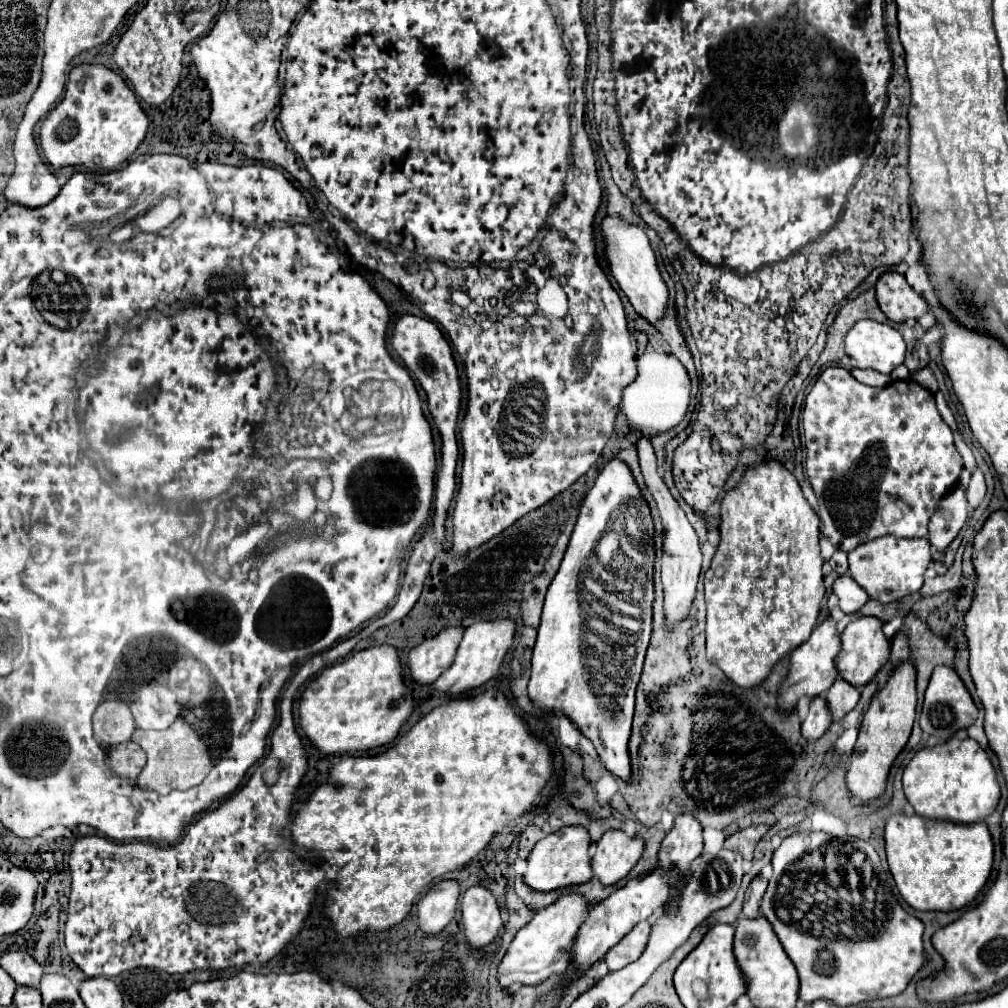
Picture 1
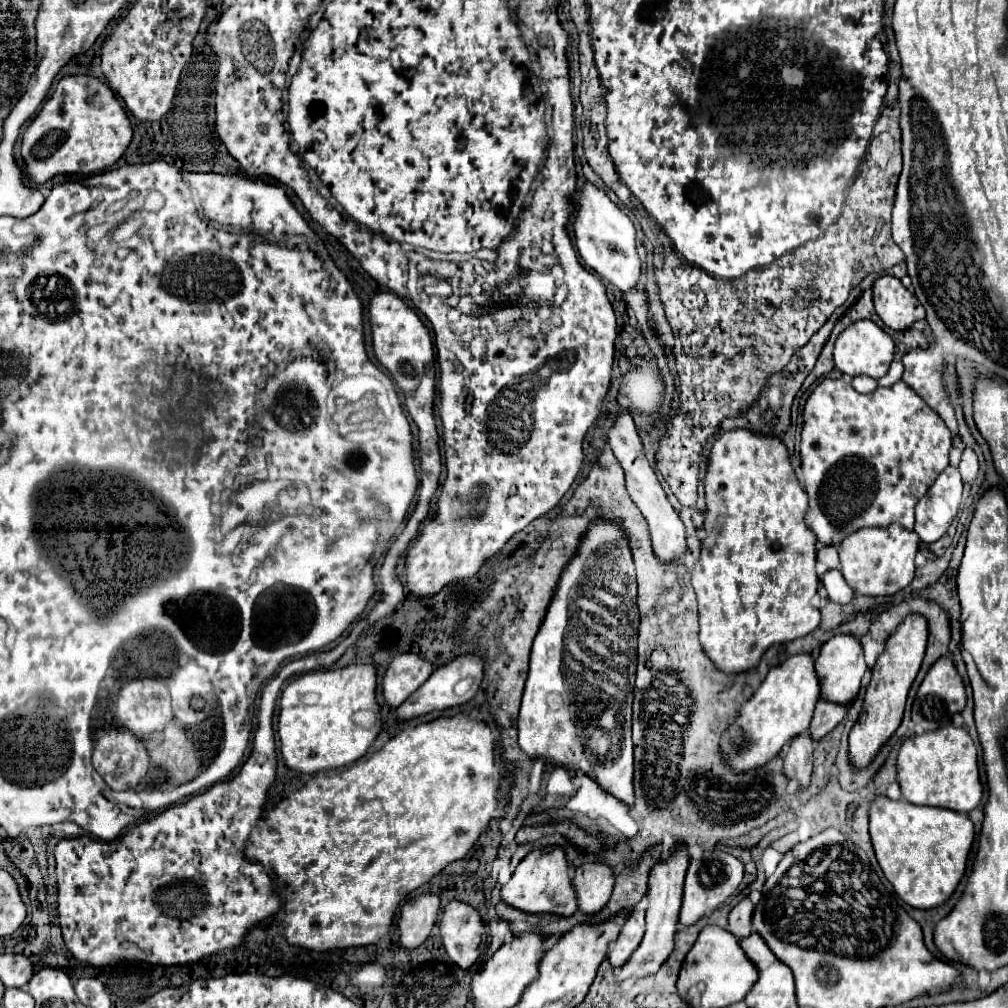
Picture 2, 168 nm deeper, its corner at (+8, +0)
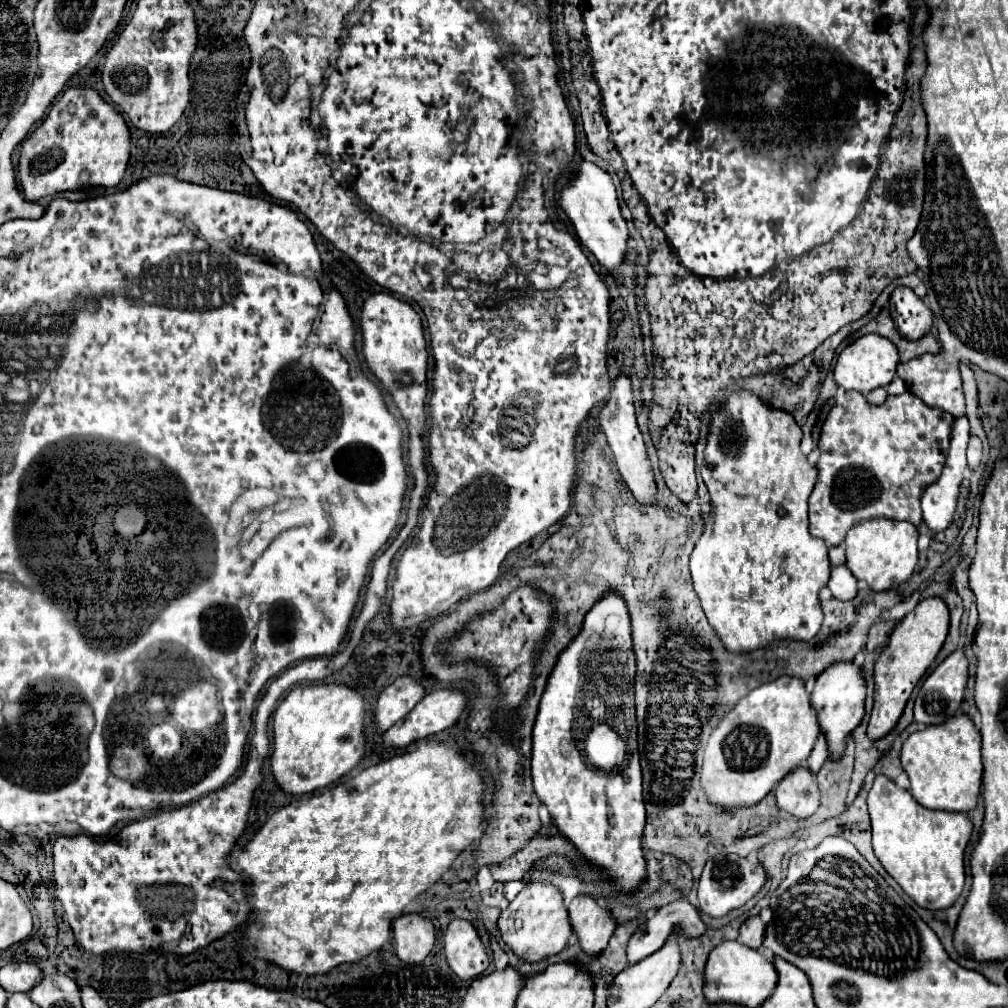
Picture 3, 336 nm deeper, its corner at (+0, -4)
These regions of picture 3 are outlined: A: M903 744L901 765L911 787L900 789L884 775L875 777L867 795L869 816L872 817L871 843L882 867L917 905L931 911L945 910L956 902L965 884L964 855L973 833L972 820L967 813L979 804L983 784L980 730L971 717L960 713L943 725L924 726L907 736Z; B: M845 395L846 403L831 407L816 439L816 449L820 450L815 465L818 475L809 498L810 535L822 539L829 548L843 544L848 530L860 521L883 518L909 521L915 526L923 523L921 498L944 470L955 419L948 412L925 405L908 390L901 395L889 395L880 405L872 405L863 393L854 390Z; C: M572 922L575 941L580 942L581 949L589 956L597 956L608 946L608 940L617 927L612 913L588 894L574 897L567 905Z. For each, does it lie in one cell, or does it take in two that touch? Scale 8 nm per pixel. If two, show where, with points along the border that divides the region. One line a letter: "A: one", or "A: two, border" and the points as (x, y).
A: two, border (909, 789), (911, 796), (928, 809), (958, 811), (966, 814)
B: one
C: one

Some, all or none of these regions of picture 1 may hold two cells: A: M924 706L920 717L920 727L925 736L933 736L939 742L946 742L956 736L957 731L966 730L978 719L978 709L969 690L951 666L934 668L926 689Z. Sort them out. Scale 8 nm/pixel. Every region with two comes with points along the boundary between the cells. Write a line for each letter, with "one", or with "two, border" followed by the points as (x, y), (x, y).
A: one

